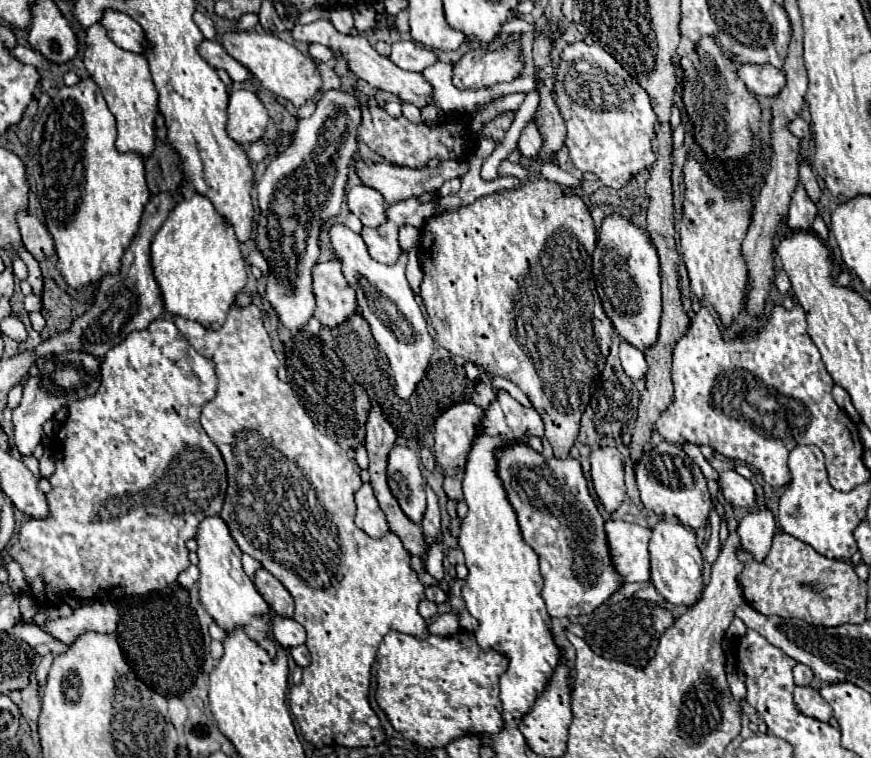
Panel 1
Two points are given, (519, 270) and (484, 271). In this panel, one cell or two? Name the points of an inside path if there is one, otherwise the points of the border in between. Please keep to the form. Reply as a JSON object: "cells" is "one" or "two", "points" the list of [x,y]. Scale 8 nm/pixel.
{"cells":"one","points":[[491,261]]}

